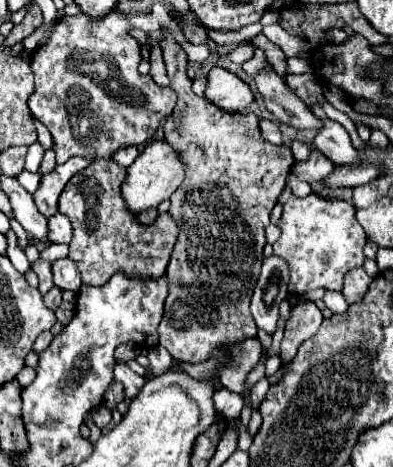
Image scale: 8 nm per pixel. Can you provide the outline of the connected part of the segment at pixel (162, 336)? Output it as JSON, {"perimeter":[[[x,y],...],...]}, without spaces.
{"perimeter":[[[167,33],[167,39],[161,41],[161,47],[171,87],[177,93],[177,105],[163,125],[165,139],[175,151],[181,153],[183,161],[187,163],[187,175],[183,185],[171,195],[169,211],[179,225],[179,241],[167,265],[169,297],[165,301],[163,321],[159,323],[159,345],[163,345],[171,357],[181,363],[201,363],[213,355],[213,347],[219,347],[221,343],[245,341],[257,335],[257,325],[251,317],[249,303],[257,275],[261,273],[265,227],[269,225],[271,209],[287,183],[287,175],[295,159],[287,147],[279,147],[263,139],[259,131],[259,117],[255,113],[229,113],[207,99],[199,99],[191,91],[191,81],[187,77],[187,55],[171,33]]]}

